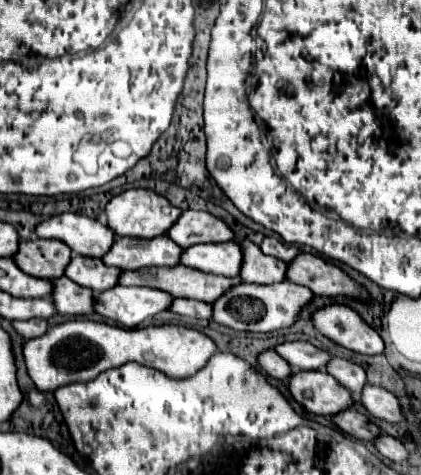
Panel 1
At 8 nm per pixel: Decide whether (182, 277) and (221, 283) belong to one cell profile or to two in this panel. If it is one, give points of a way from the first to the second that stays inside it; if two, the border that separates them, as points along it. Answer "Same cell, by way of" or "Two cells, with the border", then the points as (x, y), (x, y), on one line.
Same cell, by way of (210, 279)

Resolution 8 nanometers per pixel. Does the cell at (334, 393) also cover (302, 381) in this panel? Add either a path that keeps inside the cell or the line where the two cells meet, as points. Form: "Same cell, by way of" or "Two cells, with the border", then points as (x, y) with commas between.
Same cell, by way of (316, 390)

